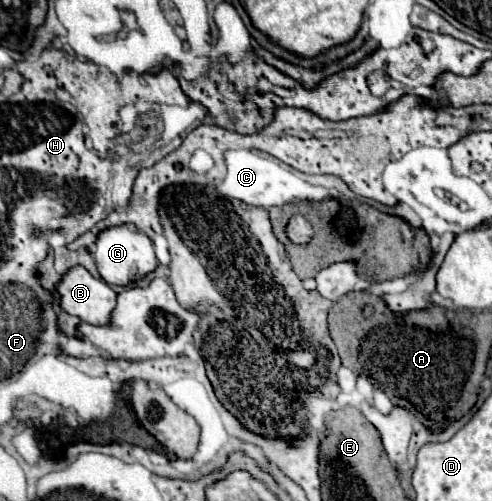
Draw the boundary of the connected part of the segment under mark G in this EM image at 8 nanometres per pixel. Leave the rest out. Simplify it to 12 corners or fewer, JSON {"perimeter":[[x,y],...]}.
{"perimeter":[[134,223],[96,237],[98,273],[130,285],[158,263],[150,237]]}

